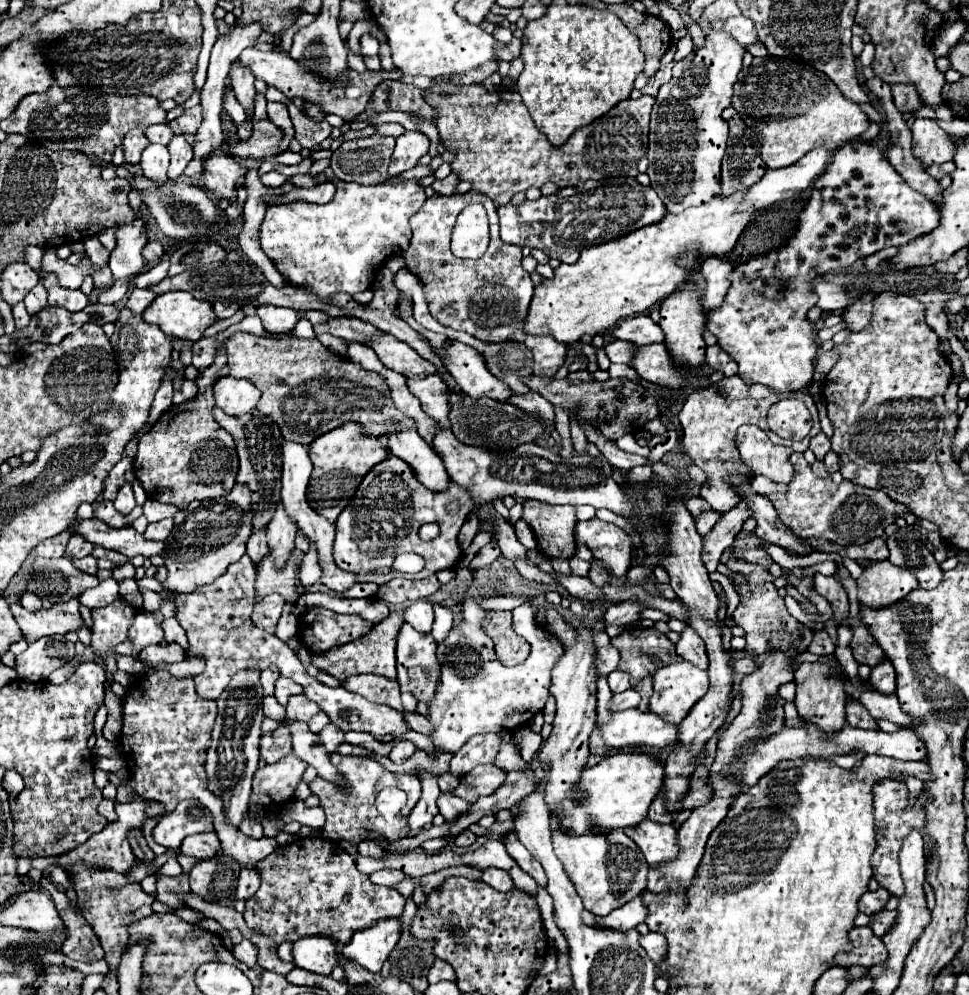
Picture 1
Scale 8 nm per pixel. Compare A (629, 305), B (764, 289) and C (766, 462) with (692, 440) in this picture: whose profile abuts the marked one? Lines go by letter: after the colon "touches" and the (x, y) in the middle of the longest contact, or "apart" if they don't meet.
A: apart
B: touches (768, 386)
C: touches (738, 449)

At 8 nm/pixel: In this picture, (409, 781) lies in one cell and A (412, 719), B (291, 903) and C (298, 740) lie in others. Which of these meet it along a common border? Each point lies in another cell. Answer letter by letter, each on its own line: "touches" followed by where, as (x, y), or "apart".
A: apart
B: touches (329, 839)
C: touches (337, 772)

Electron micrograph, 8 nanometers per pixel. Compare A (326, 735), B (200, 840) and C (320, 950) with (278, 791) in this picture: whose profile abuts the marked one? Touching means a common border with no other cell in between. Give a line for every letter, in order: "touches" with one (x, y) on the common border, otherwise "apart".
A: apart
B: apart
C: apart

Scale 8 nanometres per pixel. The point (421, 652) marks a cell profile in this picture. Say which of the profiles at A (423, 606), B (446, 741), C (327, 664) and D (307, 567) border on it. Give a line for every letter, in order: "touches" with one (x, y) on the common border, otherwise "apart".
A: touches (415, 628)
B: touches (439, 672)
C: touches (394, 650)
D: apart

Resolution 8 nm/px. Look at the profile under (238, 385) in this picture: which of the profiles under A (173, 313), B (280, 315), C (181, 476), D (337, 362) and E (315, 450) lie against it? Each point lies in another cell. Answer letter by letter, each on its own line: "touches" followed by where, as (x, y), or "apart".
A: apart
B: apart
C: touches (213, 396)
D: touches (251, 382)
E: apart

